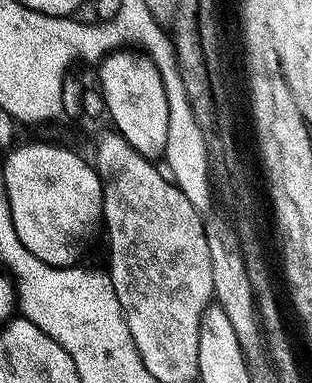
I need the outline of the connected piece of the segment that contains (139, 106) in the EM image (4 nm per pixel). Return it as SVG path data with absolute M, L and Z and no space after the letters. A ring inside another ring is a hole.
M121 48L104 55L98 63L98 89L104 97L107 117L112 117L114 130L127 140L144 158L156 160L166 148L168 101L162 76L147 53Z

